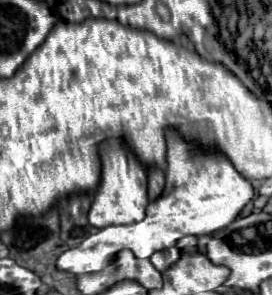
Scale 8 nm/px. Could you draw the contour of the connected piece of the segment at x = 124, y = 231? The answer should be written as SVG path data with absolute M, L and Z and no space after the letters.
M176 129L166 131L168 141L168 169L166 169L166 187L162 195L152 201L146 209L146 217L140 223L130 225L110 225L94 235L86 237L80 245L66 249L56 259L56 269L68 271L74 275L96 273L106 269L118 251L130 249L138 259L146 259L156 251L170 249L178 243L178 239L186 235L208 235L218 229L230 225L244 205L254 197L254 189L250 181L246 181L234 165L220 153L192 153L192 143L186 143Z

